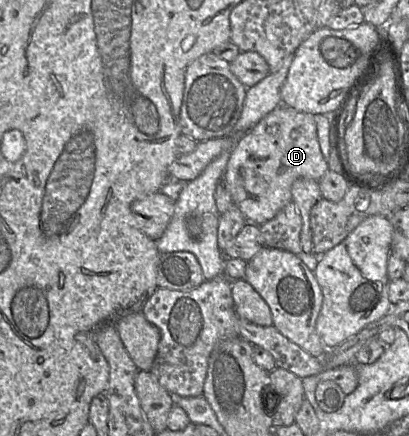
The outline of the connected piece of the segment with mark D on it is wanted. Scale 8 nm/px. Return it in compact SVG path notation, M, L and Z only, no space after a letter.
M282 104L234 142L224 172L224 185L247 223L261 225L292 201L291 187L296 179L305 177L318 181L327 170L328 163L320 150L314 115Z

